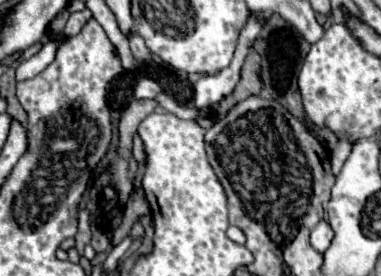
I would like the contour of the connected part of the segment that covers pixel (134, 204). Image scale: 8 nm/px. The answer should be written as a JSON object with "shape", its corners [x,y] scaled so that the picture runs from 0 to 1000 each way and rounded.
{"shape":[[[352,681],[336,739],[331,739],[331,768],[325,768],[325,797],[315,812],[315,826],[302,833],[294,851],[294,884],[304,891],[325,855],[341,848],[352,804],[367,797],[367,783],[378,775],[394,775],[394,746],[388,746],[388,725],[378,710],[378,688],[373,681]]]}

